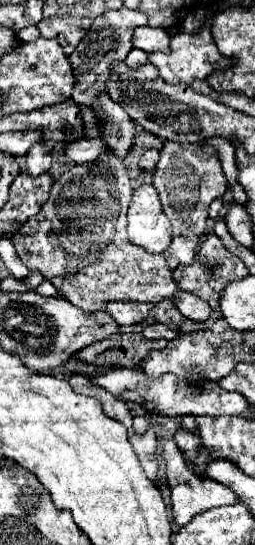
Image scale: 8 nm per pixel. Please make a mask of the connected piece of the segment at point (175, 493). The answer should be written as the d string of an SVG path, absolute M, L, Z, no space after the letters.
M169 464L169 488L177 526L185 526L199 512L239 502L239 496L231 488L215 480L203 480L177 464Z

